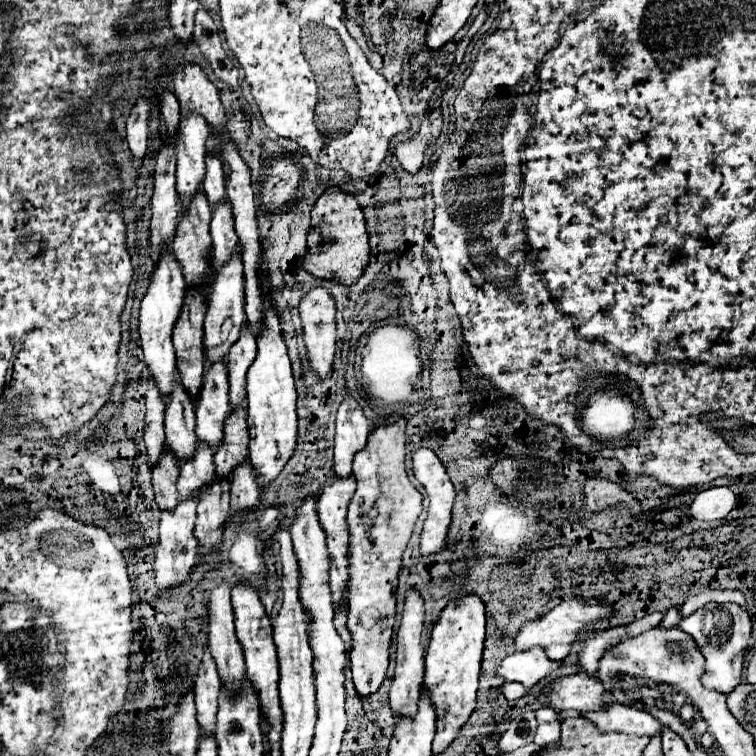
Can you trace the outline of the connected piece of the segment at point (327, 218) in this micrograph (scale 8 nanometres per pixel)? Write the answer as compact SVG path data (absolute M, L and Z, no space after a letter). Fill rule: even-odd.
M337 187L327 189L311 211L311 229L307 235L307 253L303 257L303 267L317 279L333 279L343 285L353 285L363 275L365 267L369 265L371 249L369 249L369 235L365 229L363 211L353 195L339 191ZM321 239L337 239L337 247L325 247L321 251Z

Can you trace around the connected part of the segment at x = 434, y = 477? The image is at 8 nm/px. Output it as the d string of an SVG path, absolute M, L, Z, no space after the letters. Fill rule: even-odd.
M425 447L413 453L413 473L415 473L417 481L425 487L427 497L429 497L429 515L427 515L427 521L425 521L423 533L421 533L421 555L429 557L447 547L447 531L451 525L451 507L455 501L453 499L453 483L447 475L443 463L437 459L437 455Z

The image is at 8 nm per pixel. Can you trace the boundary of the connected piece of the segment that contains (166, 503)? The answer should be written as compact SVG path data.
M169 451L161 455L161 463L157 465L157 471L153 471L153 489L155 489L155 501L161 511L171 511L177 507L177 483L179 477L179 465Z

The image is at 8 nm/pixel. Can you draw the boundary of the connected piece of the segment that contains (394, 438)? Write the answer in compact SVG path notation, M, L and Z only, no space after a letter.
M405 419L377 427L369 435L367 447L355 455L353 475L357 479L357 491L347 515L351 531L351 581L347 591L347 629L351 633L349 661L357 695L369 697L377 693L387 673L395 623L397 577L403 551L411 539L415 521L423 511L421 493L411 485L405 471Z

